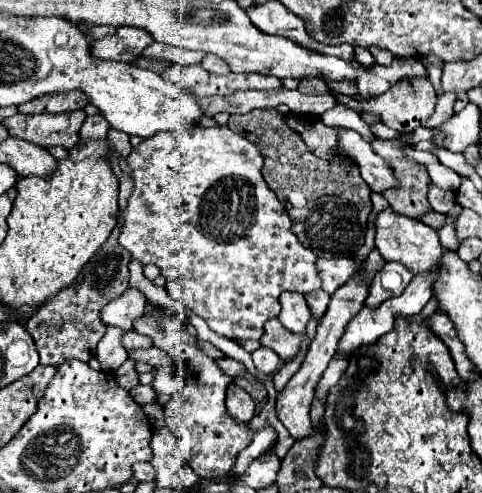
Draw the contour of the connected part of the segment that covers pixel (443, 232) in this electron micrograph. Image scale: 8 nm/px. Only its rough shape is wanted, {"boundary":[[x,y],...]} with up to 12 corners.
{"boundary":[[459,202],[445,214],[439,242],[445,250],[457,252],[457,218],[463,210]]}

